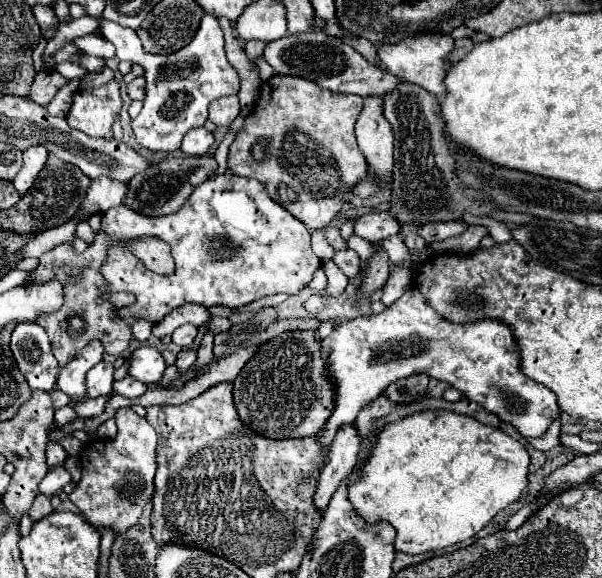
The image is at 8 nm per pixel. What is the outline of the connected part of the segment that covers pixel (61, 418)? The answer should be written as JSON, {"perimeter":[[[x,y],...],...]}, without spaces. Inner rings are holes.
{"perimeter":[[[66,405],[66,407],[58,409],[58,411],[54,411],[54,425],[66,425],[66,423],[70,423],[74,419],[76,419],[76,413],[74,413],[72,405]]]}

